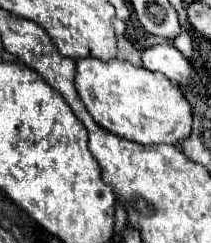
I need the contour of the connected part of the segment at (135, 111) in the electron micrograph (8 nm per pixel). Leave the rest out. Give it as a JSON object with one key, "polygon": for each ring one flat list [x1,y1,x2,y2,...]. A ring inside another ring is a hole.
{"polygon":[[80,58,76,60,74,84,80,100,84,102,86,110,96,120,96,124,126,140,138,144,164,144,164,142,176,144,184,140,184,136,188,136,188,132,192,130,192,108,182,96,182,92,174,84,170,84,170,80,164,74,148,72,146,68,136,68,130,62,122,62,122,60,102,62,98,58]]}

